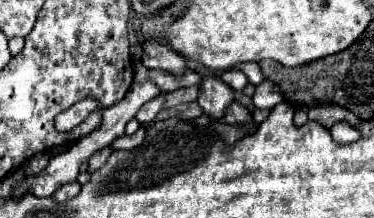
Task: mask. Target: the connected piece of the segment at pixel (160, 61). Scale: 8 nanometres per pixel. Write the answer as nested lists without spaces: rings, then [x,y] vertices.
[[[146,40],[142,44],[144,52],[142,52],[142,64],[146,68],[160,68],[164,72],[170,72],[174,76],[180,76],[186,70],[184,58],[172,50],[168,50],[166,46],[162,46],[156,40]]]

